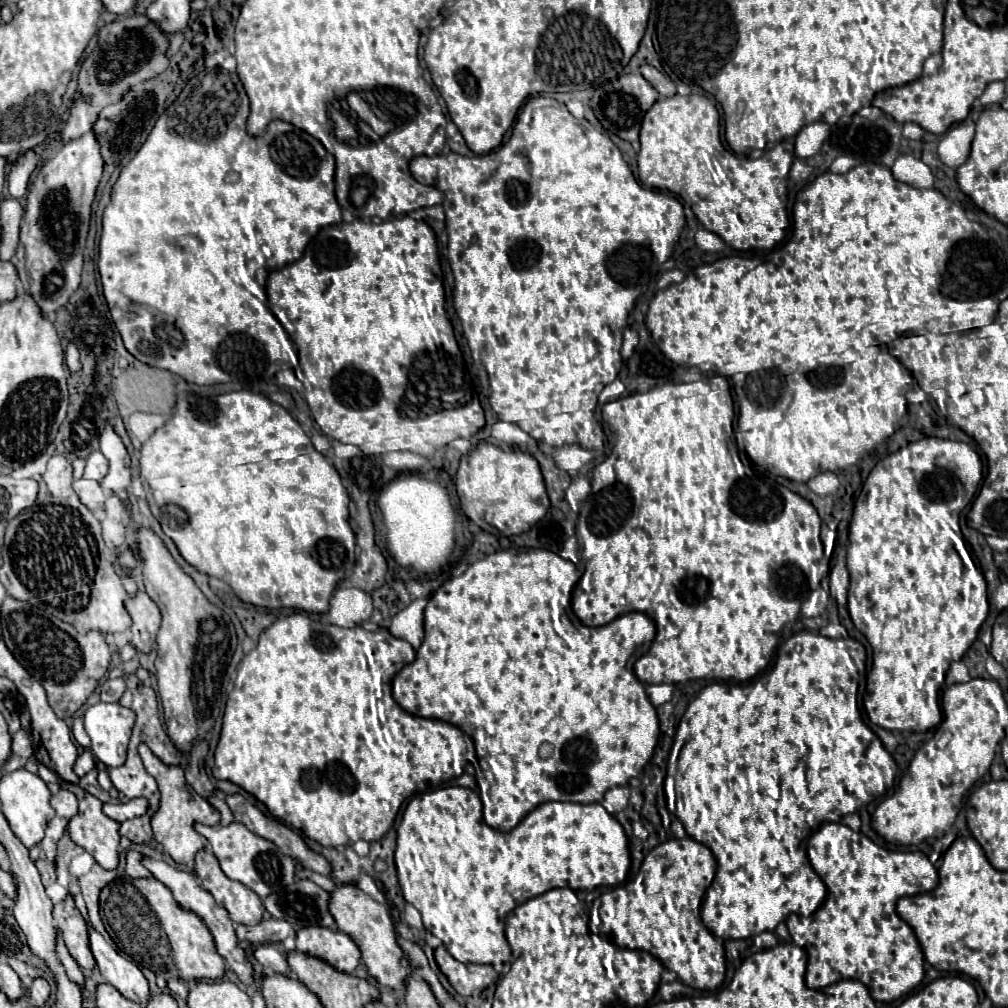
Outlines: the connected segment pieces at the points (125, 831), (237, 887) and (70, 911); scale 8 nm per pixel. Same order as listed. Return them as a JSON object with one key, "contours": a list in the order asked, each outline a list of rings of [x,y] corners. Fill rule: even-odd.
{"contours":[[[[122,822],[120,834],[134,844],[148,844],[152,840],[150,822]]],[[[204,850],[204,890],[214,896],[218,906],[228,910],[234,922],[258,924],[262,920],[262,900],[248,886],[230,880],[210,850]]],[[[70,896],[54,906],[54,920],[62,932],[62,938],[64,938],[64,944],[68,946],[70,956],[80,964],[80,968],[92,970],[96,962],[88,946],[88,926]]]]}

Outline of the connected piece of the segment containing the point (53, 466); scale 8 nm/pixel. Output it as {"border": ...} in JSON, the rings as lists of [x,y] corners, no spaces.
{"border":[[[52,456],[48,460],[48,468],[42,474],[50,494],[54,498],[62,498],[62,496],[70,496],[72,490],[72,464],[68,462],[66,456]]]}

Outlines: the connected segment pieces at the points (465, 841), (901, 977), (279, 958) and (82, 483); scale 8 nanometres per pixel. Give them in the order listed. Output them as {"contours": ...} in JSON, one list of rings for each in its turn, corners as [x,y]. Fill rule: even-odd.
{"contours":[[[[448,786],[428,794],[416,794],[396,830],[394,861],[402,894],[420,914],[424,928],[440,938],[446,950],[460,962],[490,964],[504,974],[512,964],[512,950],[504,936],[508,896],[516,904],[548,892],[550,888],[594,890],[596,886],[618,886],[632,880],[640,871],[632,870],[630,844],[624,828],[602,804],[544,802],[536,806],[514,830],[498,832],[482,818],[480,796],[470,788]]],[[[826,822],[812,834],[808,842],[808,858],[816,874],[824,880],[828,896],[818,912],[809,917],[799,916],[795,920],[796,924],[788,924],[788,928],[792,930],[792,941],[802,948],[808,947],[804,948],[808,954],[806,986],[814,990],[830,986],[840,972],[840,978],[854,978],[866,984],[870,996],[880,1002],[898,1000],[914,990],[924,978],[924,954],[912,928],[898,918],[896,902],[904,896],[916,896],[936,888],[938,872],[928,856],[922,852],[886,850],[882,846],[876,846],[862,832],[854,832],[840,822]]],[[[256,946],[252,950],[252,956],[258,960],[258,964],[268,970],[268,972],[280,972],[280,974],[288,974],[288,962],[286,956],[272,948],[272,946]]],[[[80,478],[80,480],[74,482],[74,490],[76,490],[80,502],[84,506],[88,506],[98,518],[102,518],[102,510],[104,510],[104,502],[106,502],[106,492],[102,490],[100,482],[88,480],[88,478]]]]}

